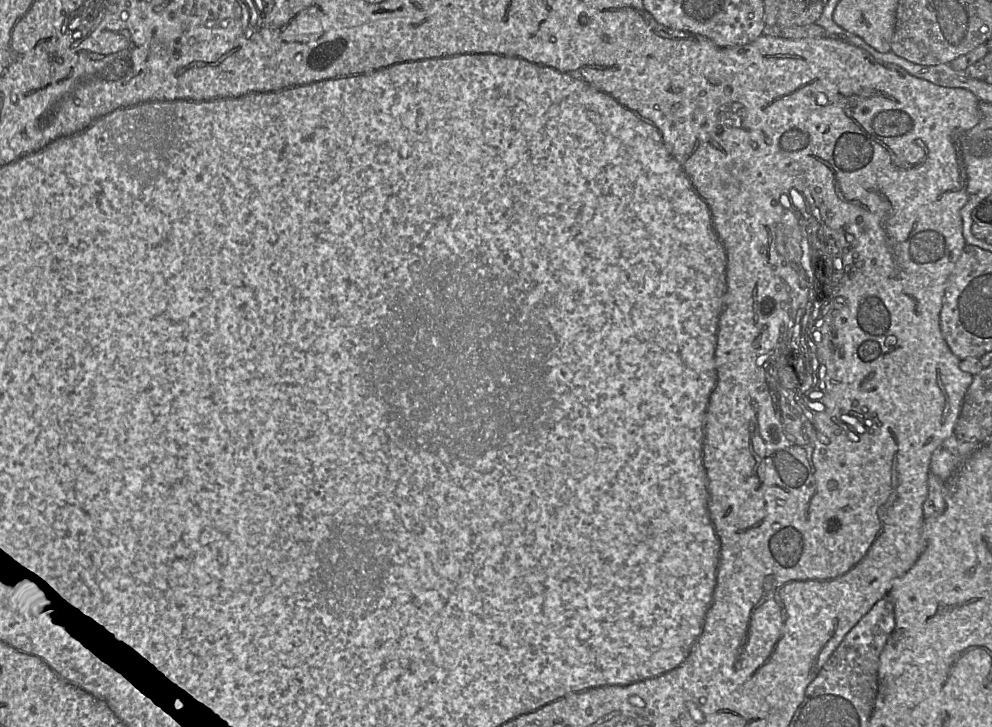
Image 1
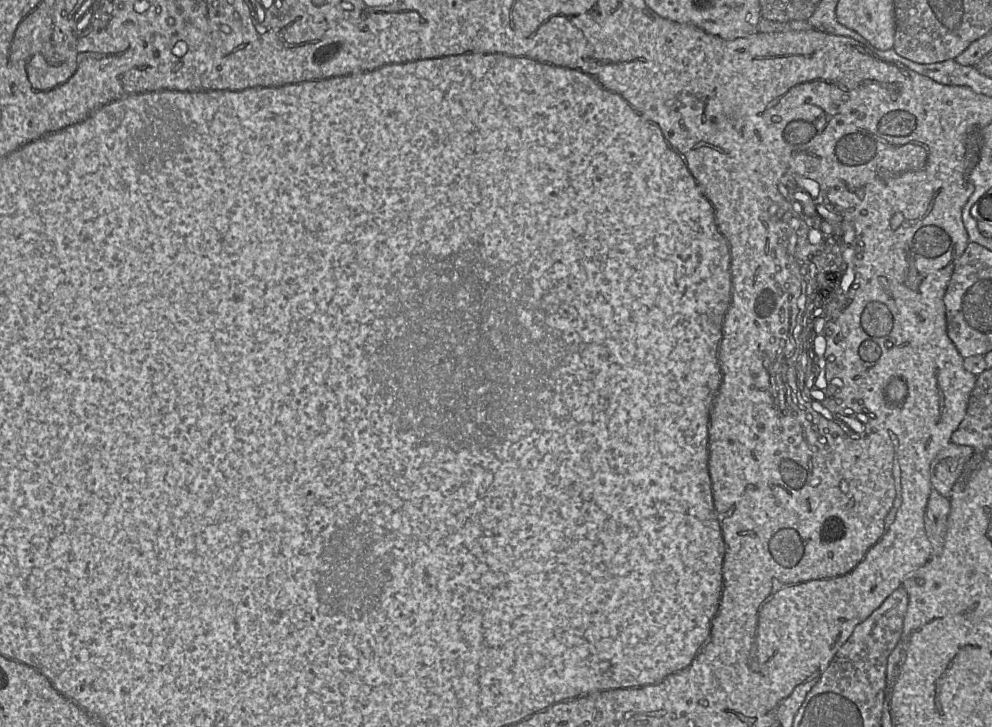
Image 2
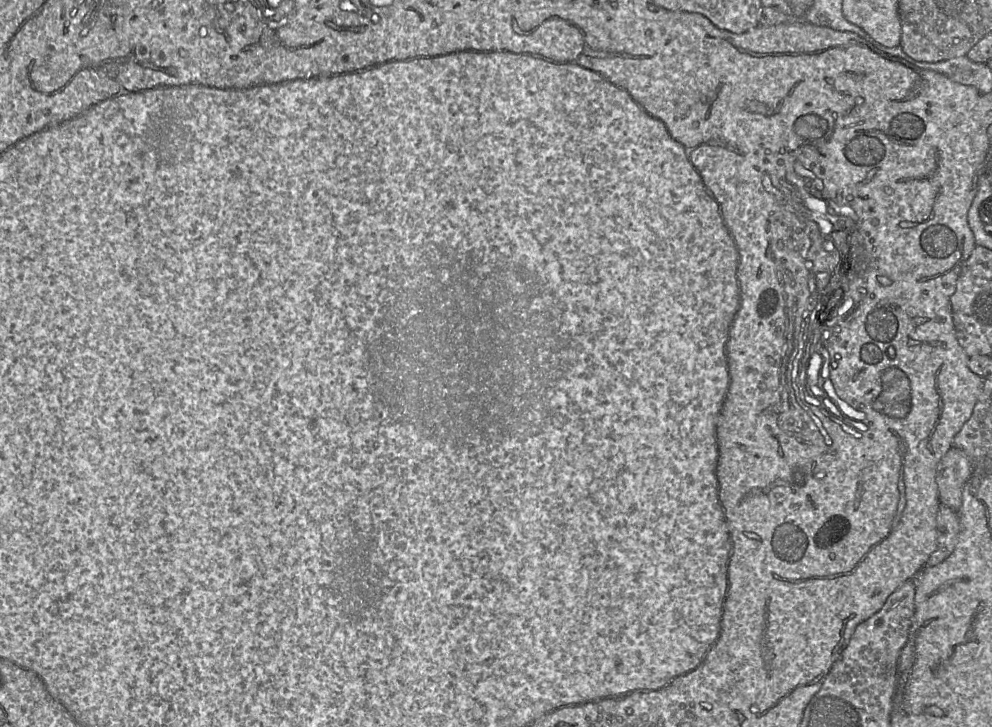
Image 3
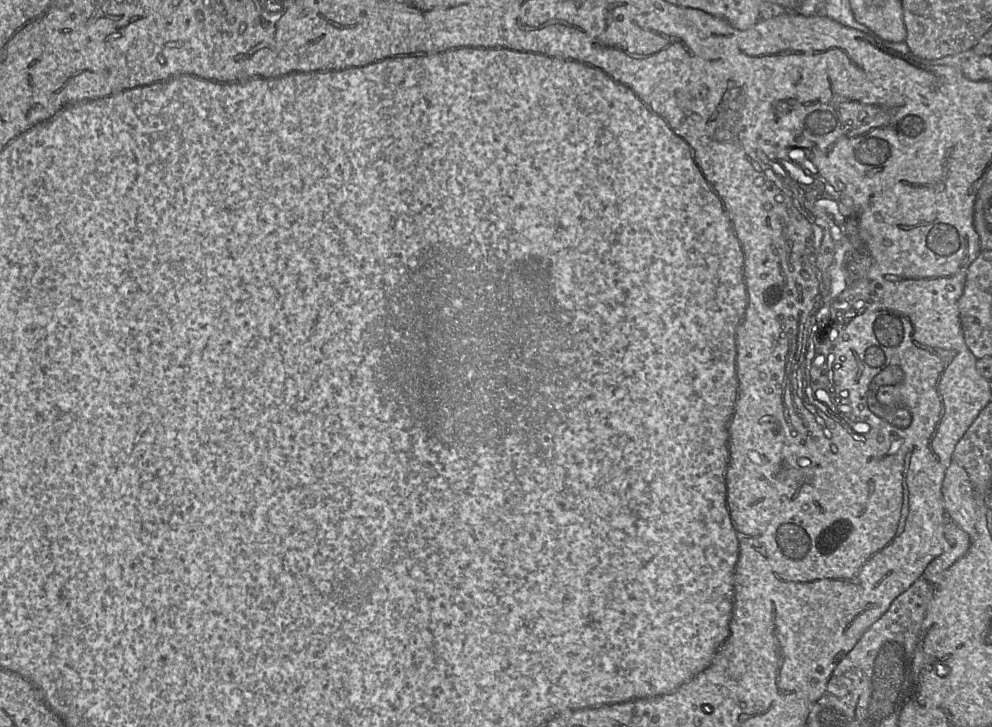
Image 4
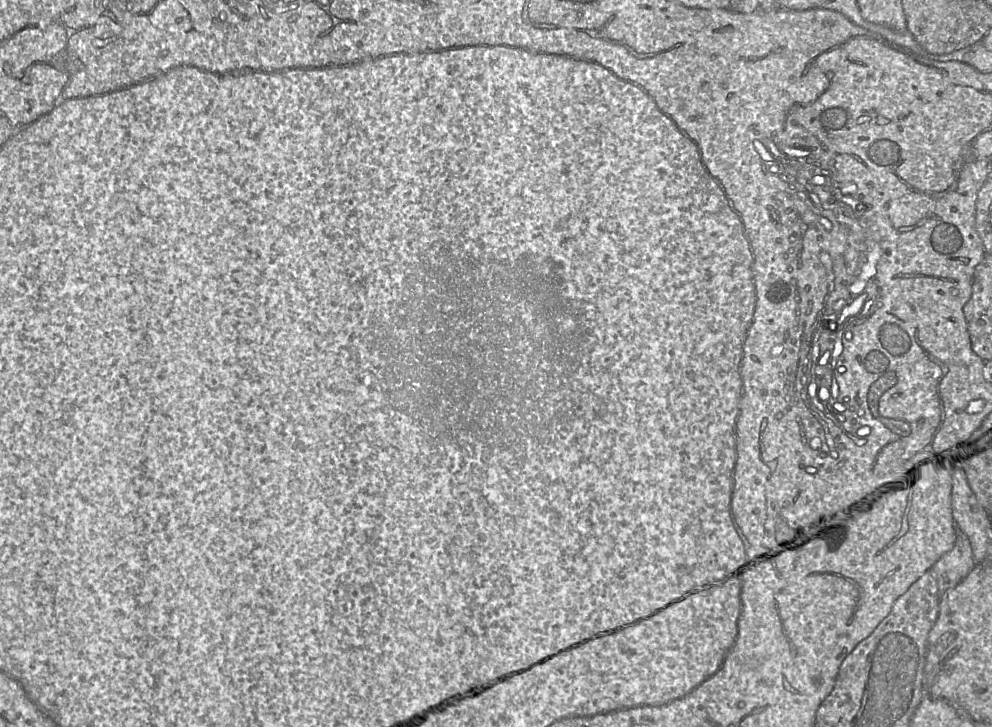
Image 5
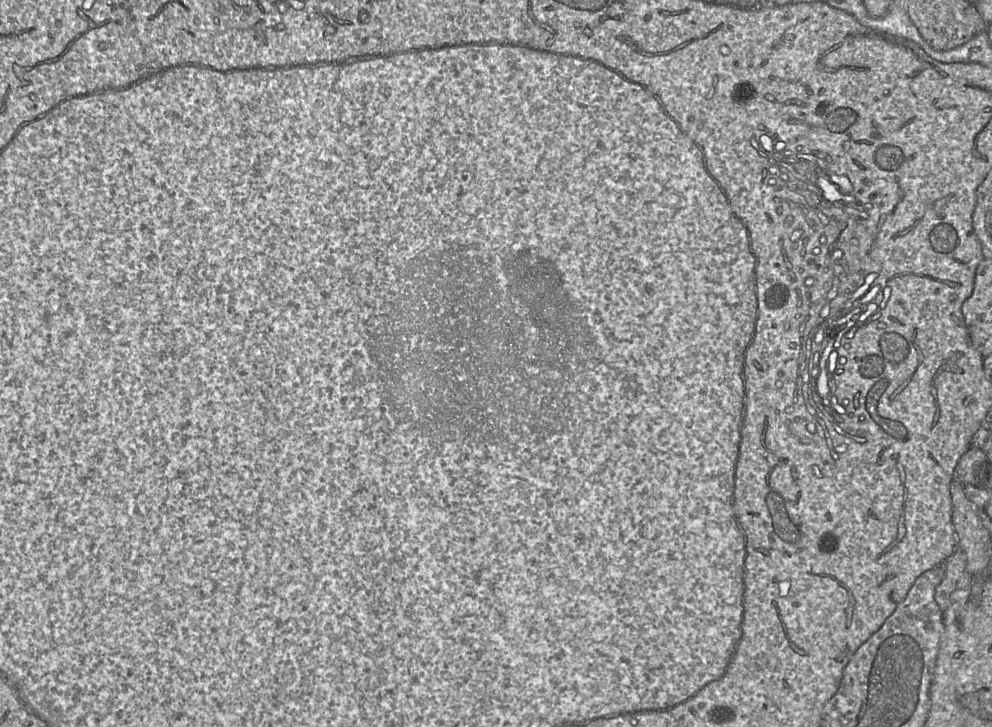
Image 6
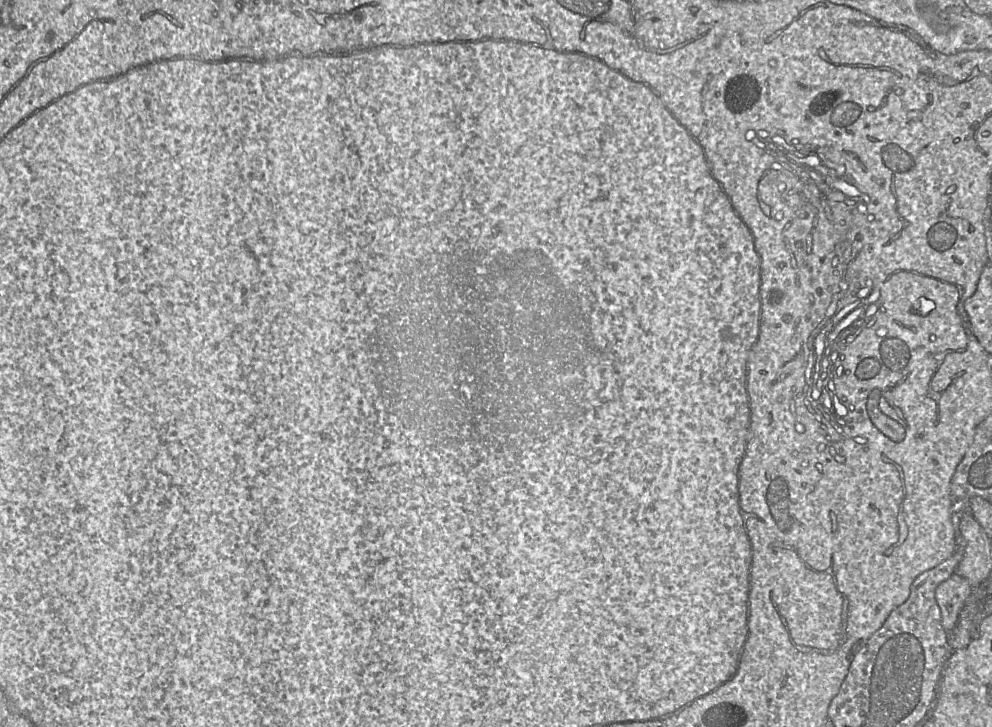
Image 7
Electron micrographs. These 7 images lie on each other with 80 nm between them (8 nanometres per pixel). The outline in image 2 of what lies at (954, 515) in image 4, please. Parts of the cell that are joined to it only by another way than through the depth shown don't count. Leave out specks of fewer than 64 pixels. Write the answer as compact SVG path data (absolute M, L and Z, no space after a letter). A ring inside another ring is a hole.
M951 441L938 452L930 464L932 488L950 499L954 485L973 454L974 449L971 446L955 444Z

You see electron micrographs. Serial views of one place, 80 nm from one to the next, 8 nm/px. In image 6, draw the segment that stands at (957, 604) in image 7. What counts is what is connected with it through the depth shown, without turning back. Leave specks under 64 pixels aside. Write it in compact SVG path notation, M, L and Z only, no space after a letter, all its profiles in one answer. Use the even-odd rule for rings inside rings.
M956 549L944 562L945 574L935 588L935 600L944 613L950 605L953 595L967 588L972 575L966 567L966 557L962 550Z

